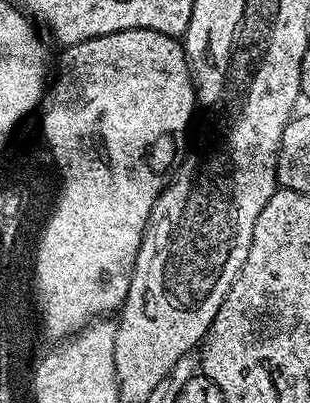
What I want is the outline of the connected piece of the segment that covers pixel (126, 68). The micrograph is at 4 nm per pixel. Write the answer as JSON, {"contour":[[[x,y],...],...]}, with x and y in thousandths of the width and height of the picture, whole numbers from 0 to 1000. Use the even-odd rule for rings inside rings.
{"contour":[[[397,74],[394,79],[374,79],[371,84],[345,84],[342,89],[323,89],[319,94],[271,99],[252,109],[213,117],[206,129],[210,141],[203,141],[197,149],[197,181],[187,184],[184,201],[177,201],[174,208],[168,201],[165,216],[142,231],[139,268],[145,258],[145,280],[139,280],[132,288],[132,328],[139,335],[145,335],[145,347],[152,355],[158,355],[158,367],[165,375],[171,375],[174,392],[184,395],[187,422],[197,424],[197,489],[190,489],[184,496],[184,519],[161,531],[158,548],[148,551],[145,568],[139,568],[132,576],[132,598],[126,598],[119,605],[119,625],[113,615],[113,730],[119,720],[119,744],[126,752],[132,752],[132,794],[139,801],[145,801],[148,819],[174,834],[174,846],[184,849],[206,846],[226,834],[248,831],[265,814],[284,814],[294,799],[310,799],[329,789],[361,787],[361,774],[365,782],[387,777],[390,764],[400,762],[403,742],[416,730],[416,712],[426,705],[429,672],[435,670],[455,593],[461,593],[468,586],[468,571],[481,561],[481,538],[494,533],[494,514],[506,509],[506,494],[516,491],[519,479],[539,454],[539,429],[561,414],[565,400],[574,395],[571,355],[594,342],[597,325],[603,325],[610,318],[610,295],[616,295],[623,288],[623,268],[629,278],[629,266],[639,261],[635,223],[623,213],[623,184],[610,176],[610,154],[597,146],[597,122],[581,97],[542,89],[539,84],[513,84],[500,74]]]}

